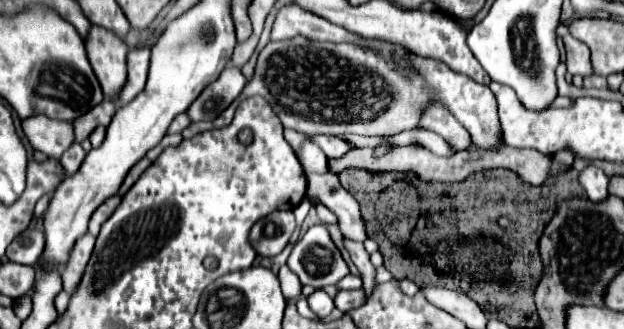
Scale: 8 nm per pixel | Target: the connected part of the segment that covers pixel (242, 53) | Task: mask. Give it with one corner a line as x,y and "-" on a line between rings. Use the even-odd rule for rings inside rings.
252,36
252,40
246,40
244,44
238,44
236,50
234,50
234,54
232,54
232,60
230,62
236,64
238,68
242,68
248,62
248,58
252,56
256,44
258,44
258,38
256,36

